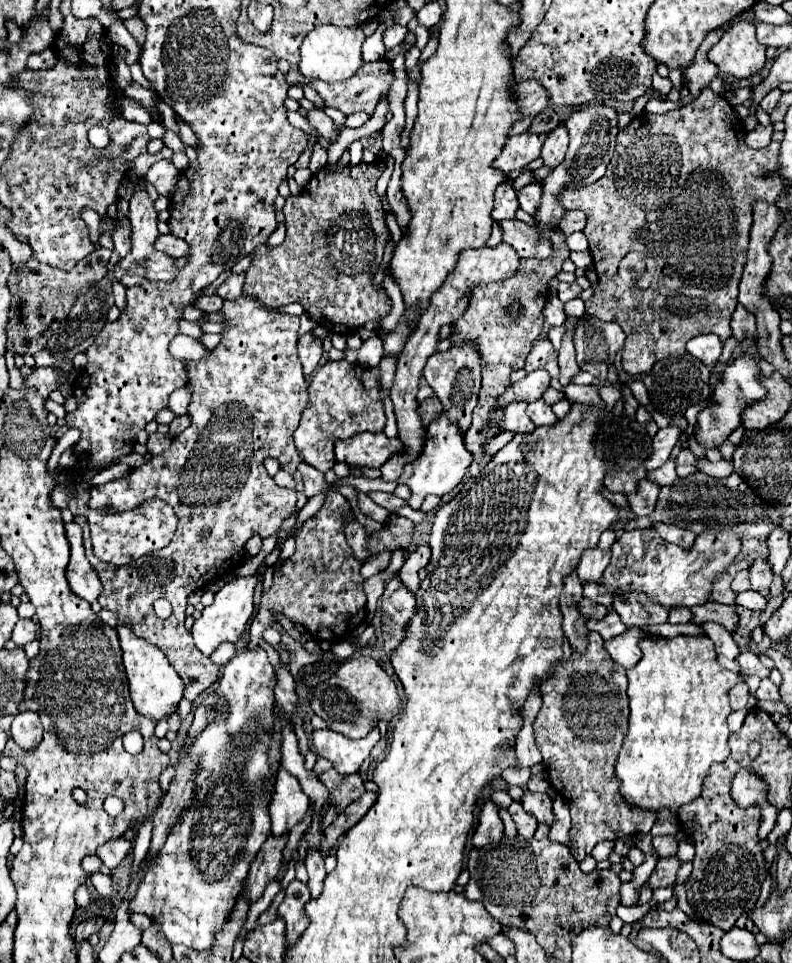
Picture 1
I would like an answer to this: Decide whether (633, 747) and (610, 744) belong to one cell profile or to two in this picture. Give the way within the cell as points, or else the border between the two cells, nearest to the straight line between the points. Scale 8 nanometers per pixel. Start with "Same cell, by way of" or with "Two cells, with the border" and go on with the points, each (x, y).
Two cells, with the border (627, 671), (627, 695), (630, 709), (629, 726), (626, 739), (619, 751), (615, 773), (621, 782), (620, 794), (632, 806), (657, 813)

